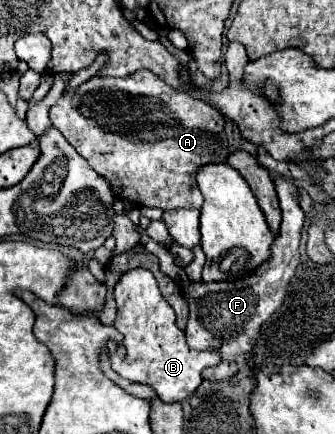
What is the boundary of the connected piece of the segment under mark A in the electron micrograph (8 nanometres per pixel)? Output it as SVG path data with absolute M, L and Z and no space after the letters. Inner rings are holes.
M141 69L129 77L101 77L95 75L75 89L69 89L51 109L51 123L69 139L69 143L79 151L81 157L105 179L109 179L111 189L117 199L129 199L135 205L149 205L163 211L177 207L203 205L203 195L197 187L197 169L207 163L223 163L229 155L229 143L225 135L225 119L221 113L193 99L159 79L155 73Z

